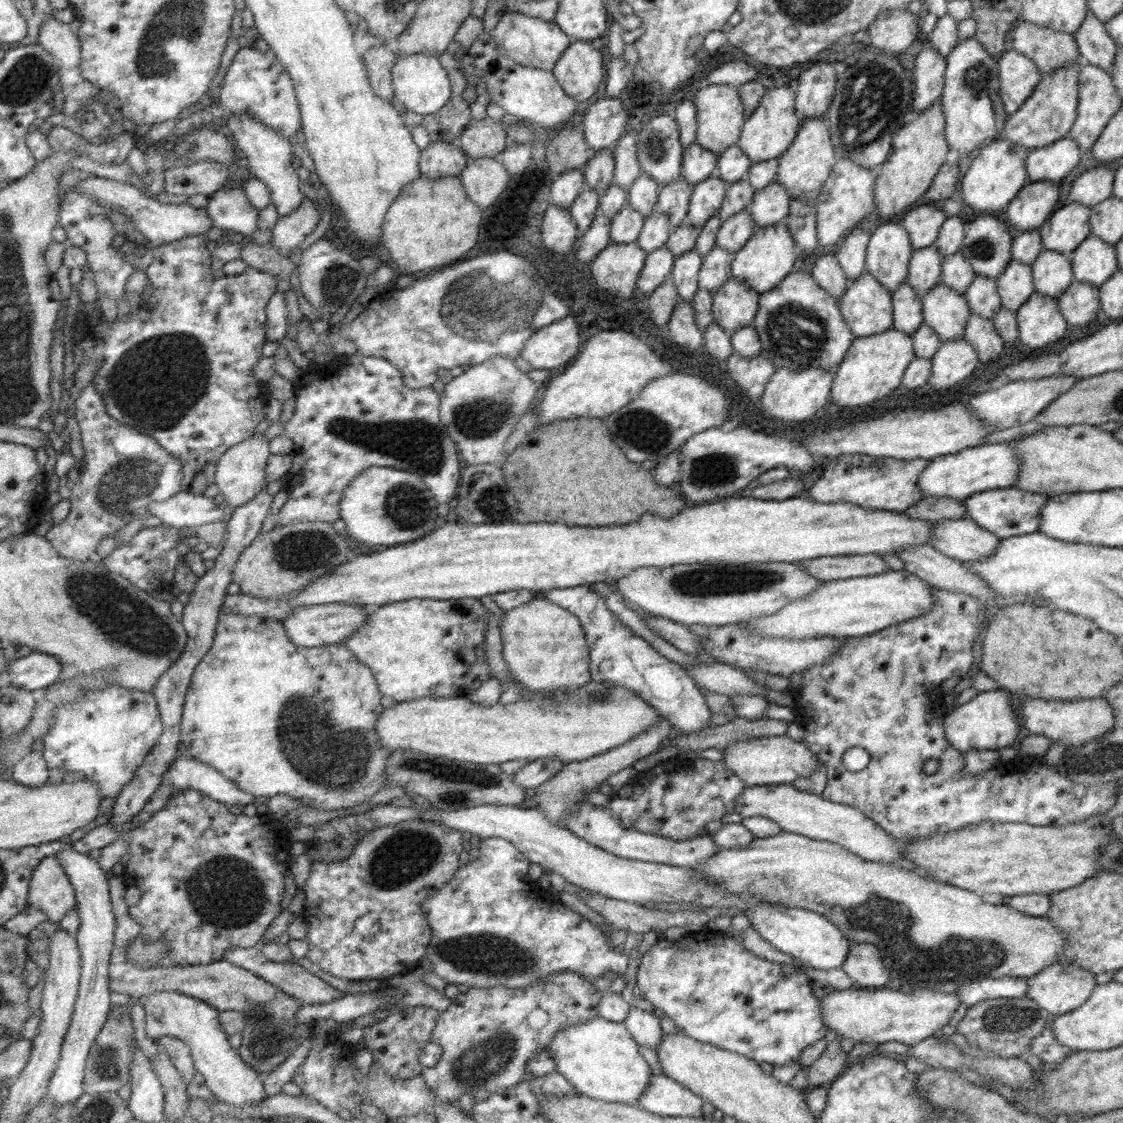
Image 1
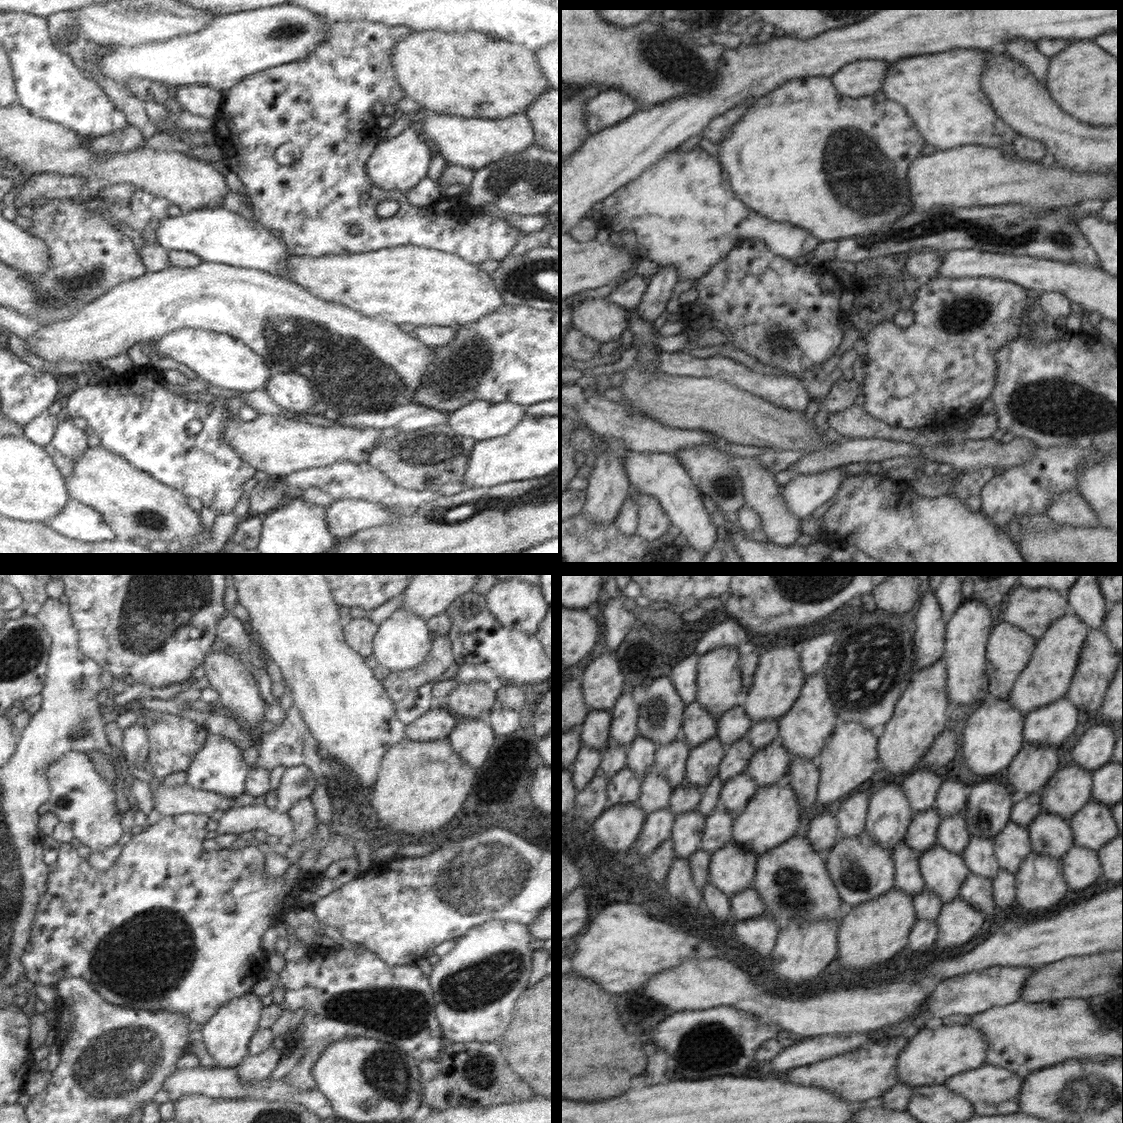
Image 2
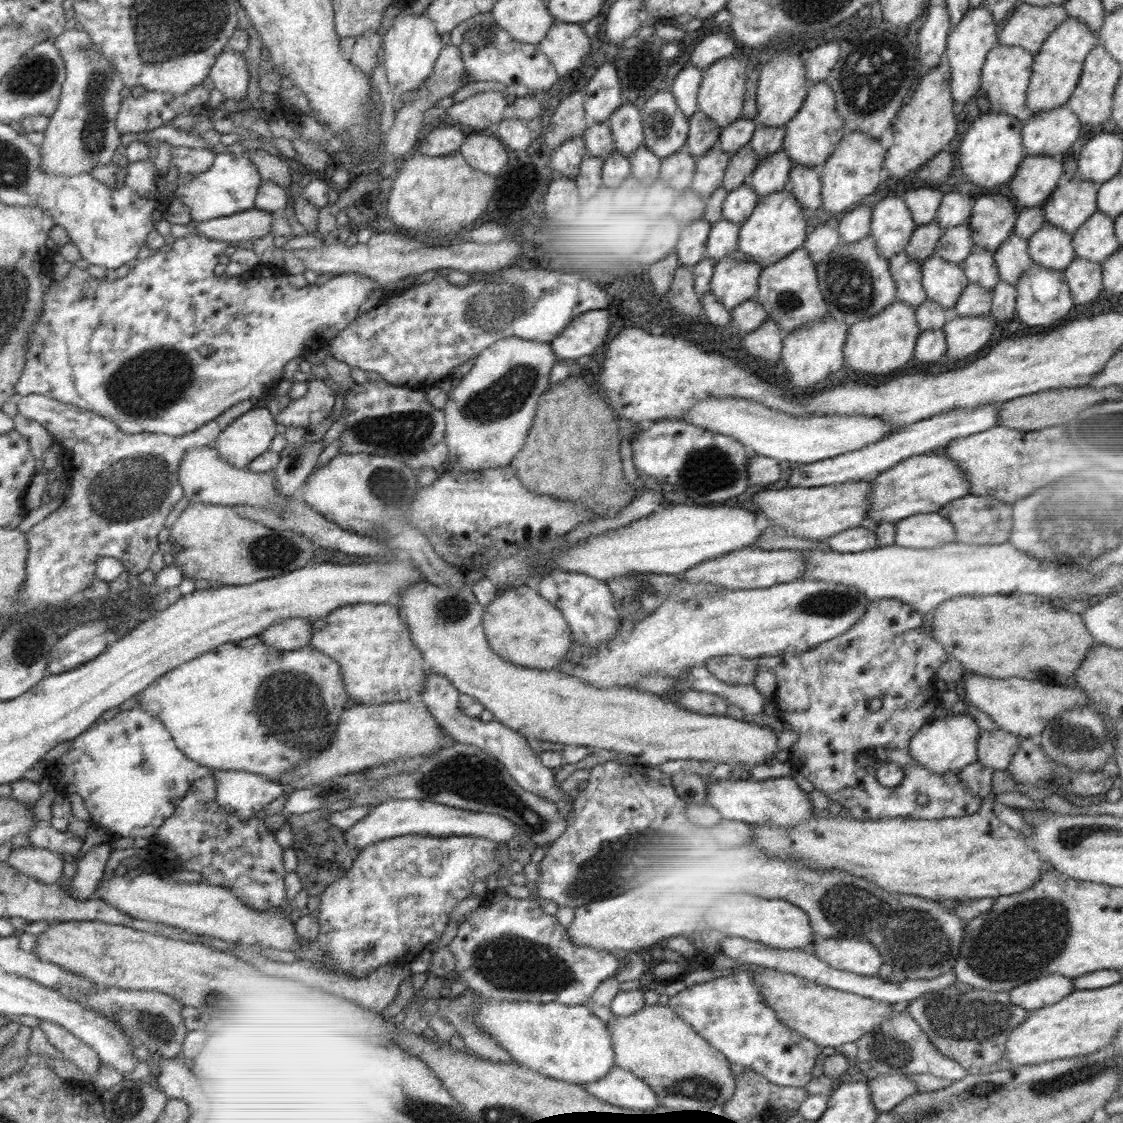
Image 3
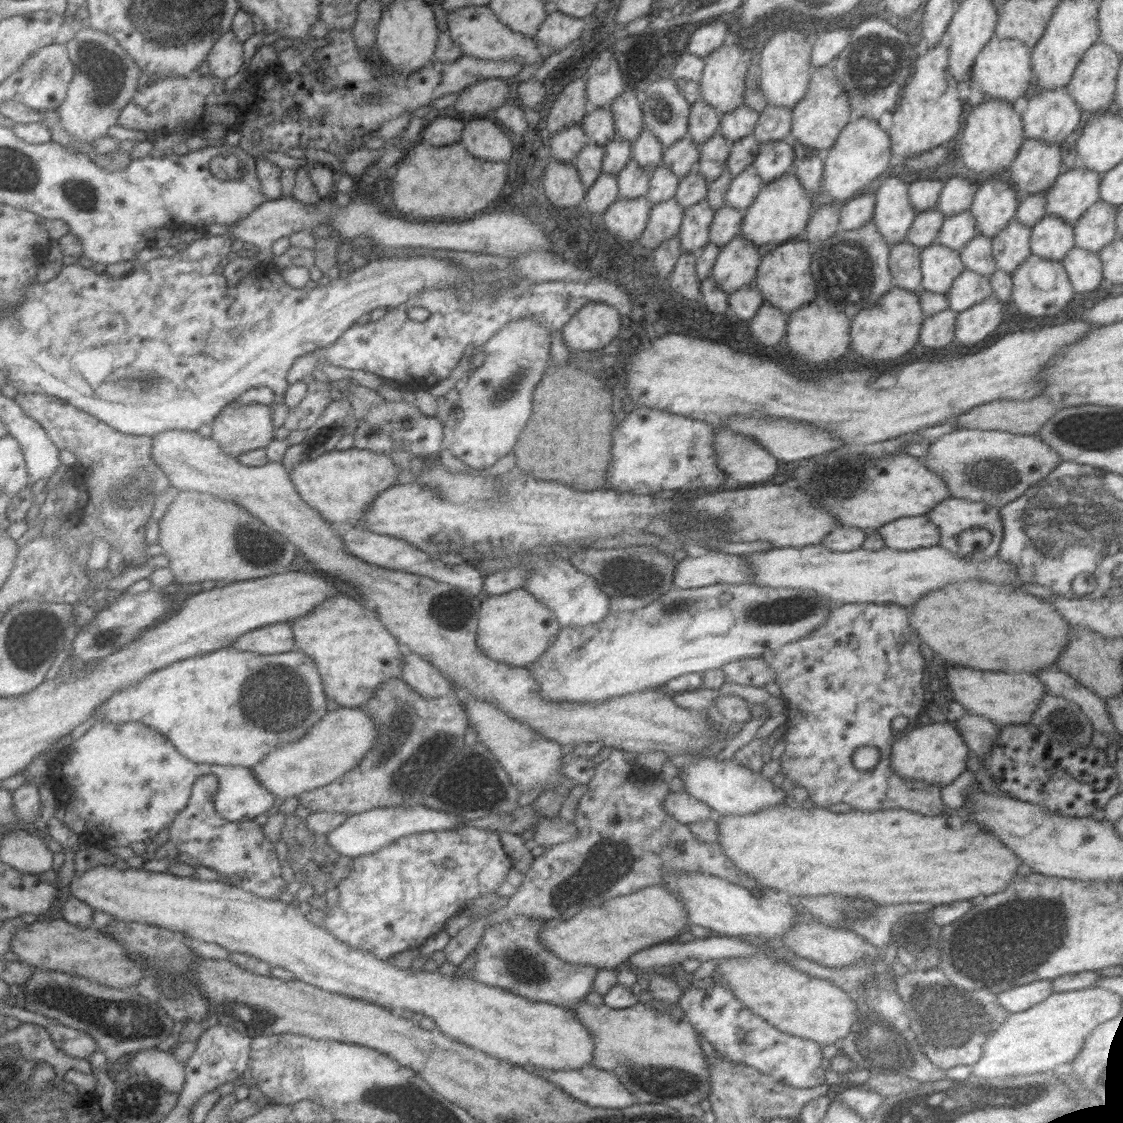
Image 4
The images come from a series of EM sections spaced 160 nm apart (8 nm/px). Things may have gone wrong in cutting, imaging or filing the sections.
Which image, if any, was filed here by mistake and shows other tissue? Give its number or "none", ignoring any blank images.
none

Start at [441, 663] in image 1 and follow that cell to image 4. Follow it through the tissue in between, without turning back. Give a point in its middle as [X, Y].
[354, 655]

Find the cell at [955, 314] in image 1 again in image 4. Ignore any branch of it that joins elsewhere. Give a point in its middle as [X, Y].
[939, 265]

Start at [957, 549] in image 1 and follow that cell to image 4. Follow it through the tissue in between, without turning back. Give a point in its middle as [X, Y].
[907, 534]

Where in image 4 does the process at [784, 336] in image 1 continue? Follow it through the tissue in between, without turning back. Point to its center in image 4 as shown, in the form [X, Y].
[783, 278]

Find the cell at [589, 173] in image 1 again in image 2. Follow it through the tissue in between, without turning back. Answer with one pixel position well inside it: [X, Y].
[595, 732]

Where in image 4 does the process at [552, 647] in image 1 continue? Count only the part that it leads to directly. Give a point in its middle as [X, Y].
[513, 627]

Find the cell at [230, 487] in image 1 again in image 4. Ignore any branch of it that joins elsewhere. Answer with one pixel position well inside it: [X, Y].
[238, 428]

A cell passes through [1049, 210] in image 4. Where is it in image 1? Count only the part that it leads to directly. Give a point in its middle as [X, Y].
[1069, 225]

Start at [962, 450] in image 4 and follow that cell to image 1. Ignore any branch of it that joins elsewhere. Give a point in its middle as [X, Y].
[1058, 460]

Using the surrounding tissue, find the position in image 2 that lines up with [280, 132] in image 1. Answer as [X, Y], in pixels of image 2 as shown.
[269, 707]

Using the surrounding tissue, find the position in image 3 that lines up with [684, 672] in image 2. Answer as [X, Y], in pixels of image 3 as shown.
[686, 97]

